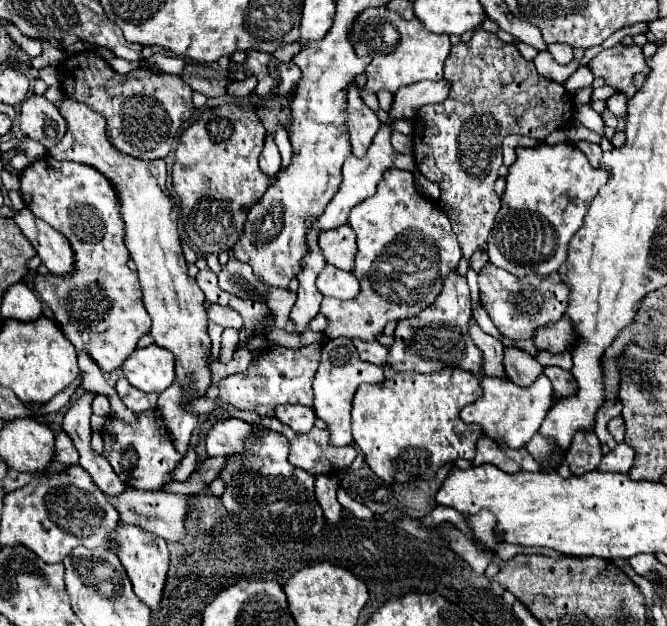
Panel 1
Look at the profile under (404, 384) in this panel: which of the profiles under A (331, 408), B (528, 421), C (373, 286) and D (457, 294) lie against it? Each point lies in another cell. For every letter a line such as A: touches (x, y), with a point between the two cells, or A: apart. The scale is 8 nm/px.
A: touches (352, 404)
B: touches (468, 404)
C: apart
D: touches (437, 371)

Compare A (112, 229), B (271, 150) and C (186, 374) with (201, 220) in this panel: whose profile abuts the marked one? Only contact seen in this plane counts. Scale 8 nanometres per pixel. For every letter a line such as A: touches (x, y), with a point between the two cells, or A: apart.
A: apart
B: touches (259, 157)
C: touches (179, 209)

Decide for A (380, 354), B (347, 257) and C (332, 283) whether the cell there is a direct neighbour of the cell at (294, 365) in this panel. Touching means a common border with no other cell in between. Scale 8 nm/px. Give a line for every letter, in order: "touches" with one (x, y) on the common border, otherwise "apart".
A: apart
B: apart
C: apart

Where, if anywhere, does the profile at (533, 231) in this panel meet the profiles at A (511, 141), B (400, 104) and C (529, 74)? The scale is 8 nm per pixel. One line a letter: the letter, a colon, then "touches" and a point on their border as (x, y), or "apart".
A: touches (524, 147)
B: apart
C: touches (493, 223)

